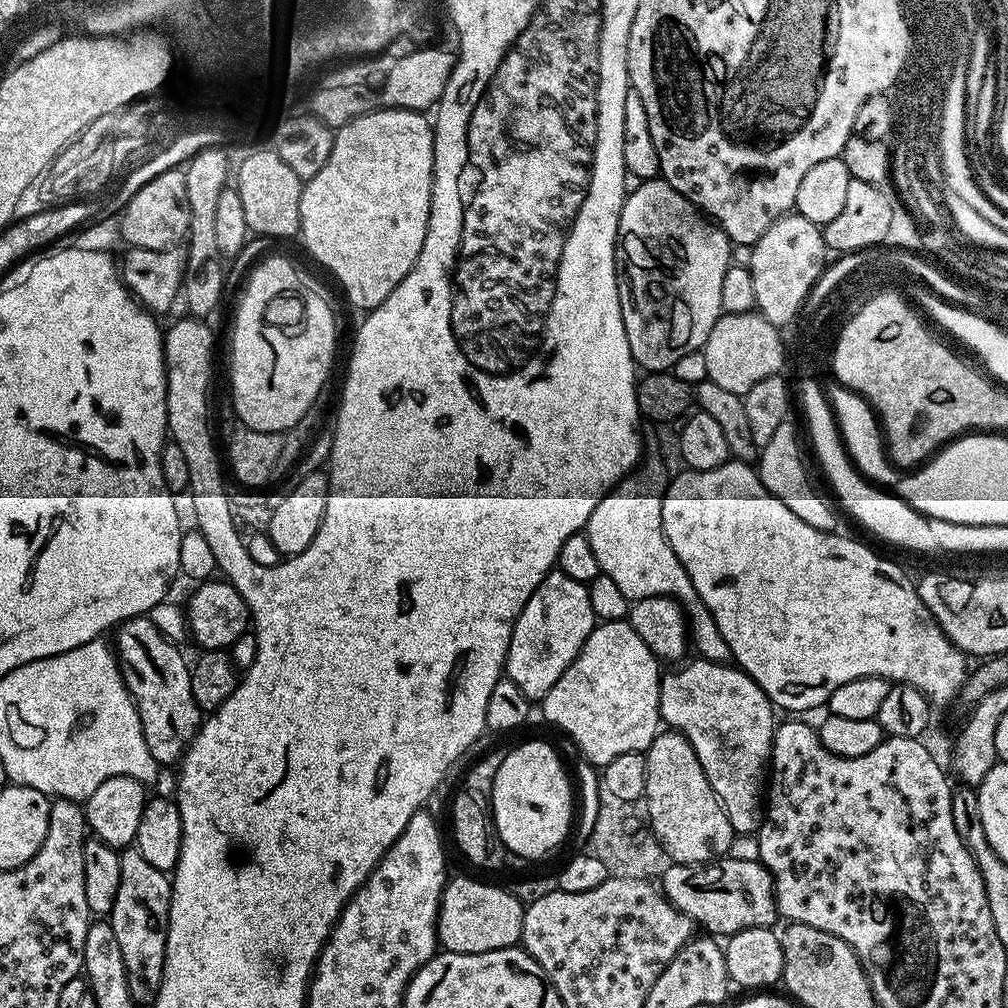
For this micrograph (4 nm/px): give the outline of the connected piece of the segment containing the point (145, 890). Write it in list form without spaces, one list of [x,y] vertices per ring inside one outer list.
[[[135,846],[120,852],[122,879],[118,882],[118,894],[110,913],[110,923],[122,950],[122,962],[126,966],[126,982],[132,1000],[138,1006],[151,1006],[162,986],[162,970],[166,958],[166,934],[172,901],[172,881],[169,873],[158,870],[142,858]]]

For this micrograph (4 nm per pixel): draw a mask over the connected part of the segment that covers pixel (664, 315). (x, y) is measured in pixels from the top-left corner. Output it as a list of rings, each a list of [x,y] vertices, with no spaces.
[[[663,178],[643,181],[638,186],[638,190],[625,195],[616,235],[616,281],[620,295],[622,322],[626,326],[626,342],[630,342],[630,354],[645,373],[669,371],[674,366],[674,362],[678,362],[678,358],[703,349],[710,330],[714,330],[714,322],[718,322],[722,315],[720,310],[722,306],[722,277],[734,263],[732,251],[734,251],[734,245],[728,235],[720,229],[720,225],[705,216],[692,201],[682,198],[682,194],[678,194],[678,190],[674,190],[674,186],[667,184]]]

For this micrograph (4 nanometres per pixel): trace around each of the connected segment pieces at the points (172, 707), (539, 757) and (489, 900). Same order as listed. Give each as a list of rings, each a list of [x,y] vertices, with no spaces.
[[[147,615],[135,616],[115,629],[114,651],[120,661],[120,673],[136,704],[146,738],[146,750],[157,765],[175,765],[196,736],[202,713],[190,690],[190,664],[177,645],[164,636]]]
[[[528,740],[517,748],[508,748],[490,787],[490,811],[494,832],[503,847],[514,854],[524,855],[531,862],[554,851],[567,838],[568,827],[572,824],[572,784],[568,781],[568,772],[559,754],[546,741]]]
[[[453,875],[444,887],[440,913],[436,919],[439,947],[458,954],[482,954],[490,950],[514,948],[521,943],[525,905],[507,887],[483,884],[468,876]]]

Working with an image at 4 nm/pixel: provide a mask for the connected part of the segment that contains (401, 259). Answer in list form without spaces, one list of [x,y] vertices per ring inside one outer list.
[[[381,107],[380,112],[369,110],[358,118],[346,122],[341,128],[335,129],[332,138],[332,149],[330,158],[326,158],[326,166],[314,174],[303,185],[300,193],[300,231],[299,235],[304,236],[304,244],[308,247],[308,252],[324,268],[329,268],[336,275],[338,283],[344,287],[344,292],[348,295],[348,300],[356,308],[371,310],[380,305],[390,293],[406,278],[406,274],[414,266],[418,254],[424,245],[426,230],[428,229],[428,219],[430,218],[430,206],[432,205],[432,163],[434,162],[434,128],[429,117],[423,112],[412,112],[409,108],[386,108]]]

